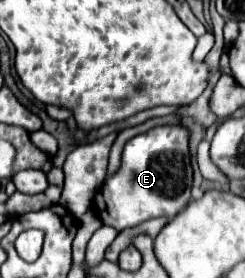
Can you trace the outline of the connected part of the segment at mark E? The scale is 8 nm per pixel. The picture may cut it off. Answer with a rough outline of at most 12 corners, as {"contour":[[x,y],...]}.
{"contour":[[188,131],[132,137],[102,185],[104,225],[172,219],[190,199]]}

